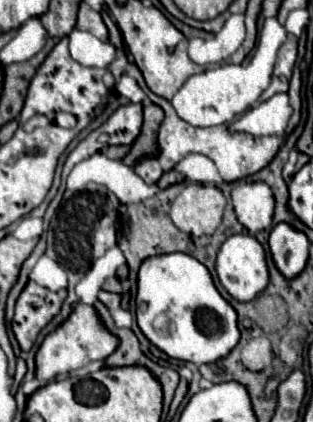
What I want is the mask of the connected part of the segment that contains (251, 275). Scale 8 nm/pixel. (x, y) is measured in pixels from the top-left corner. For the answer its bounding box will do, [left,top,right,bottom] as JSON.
[216,234,268,302]

